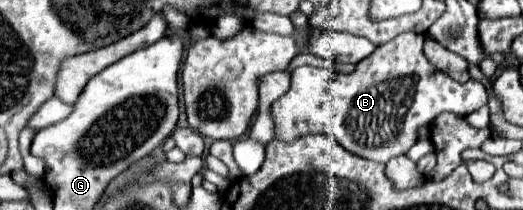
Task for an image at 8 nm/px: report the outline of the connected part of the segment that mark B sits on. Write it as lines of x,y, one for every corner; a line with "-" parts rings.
405,32
393,38
391,42
379,46
373,54
363,58
353,72
333,72
325,68
299,66
291,72
291,88
285,96
281,96
273,104
275,118
275,138
295,140
301,134
329,134
339,140
349,152
359,154
361,158
373,162
387,162
389,158
407,154
409,148
417,142
417,130
421,126
429,126
441,112
455,112
459,116
467,116
487,104
485,88
479,82
459,84
443,70
437,70
423,54
423,34

